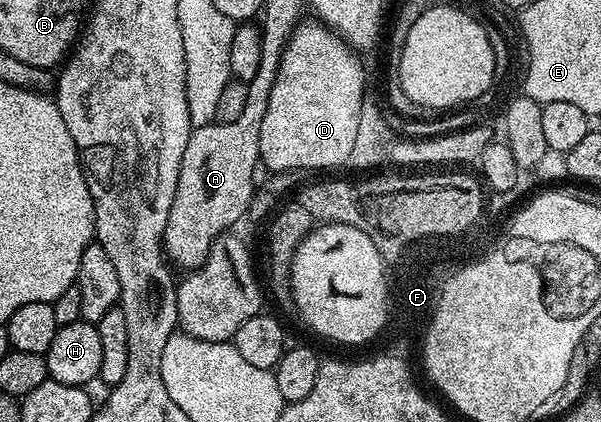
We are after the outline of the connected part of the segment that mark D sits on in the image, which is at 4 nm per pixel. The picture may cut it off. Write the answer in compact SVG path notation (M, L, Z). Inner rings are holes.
M307 21L299 22L293 33L290 35L290 40L286 43L284 53L280 57L280 69L276 73L276 81L272 85L272 97L268 97L268 110L264 113L264 121L260 121L260 153L258 158L263 168L267 172L273 173L276 171L304 171L313 173L321 167L338 167L346 158L348 160L355 154L354 146L356 145L357 125L360 124L364 102L362 102L362 94L366 91L366 75L362 72L362 63L359 56L356 54L353 47L346 42L345 39L331 31L325 23L321 21L313 21L314 23L306 23Z

